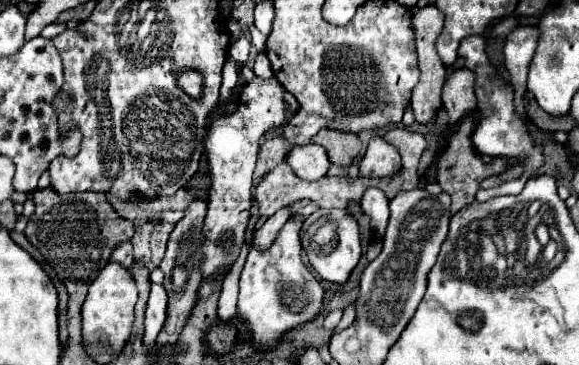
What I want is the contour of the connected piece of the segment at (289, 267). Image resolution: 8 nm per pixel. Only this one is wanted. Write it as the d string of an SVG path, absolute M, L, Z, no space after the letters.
M290 217L280 229L274 245L266 251L256 251L254 247L248 253L246 265L240 275L240 297L238 297L238 317L246 321L252 331L254 345L264 349L276 345L276 341L290 329L314 319L322 307L324 289L302 263L300 247L300 229L302 217Z

